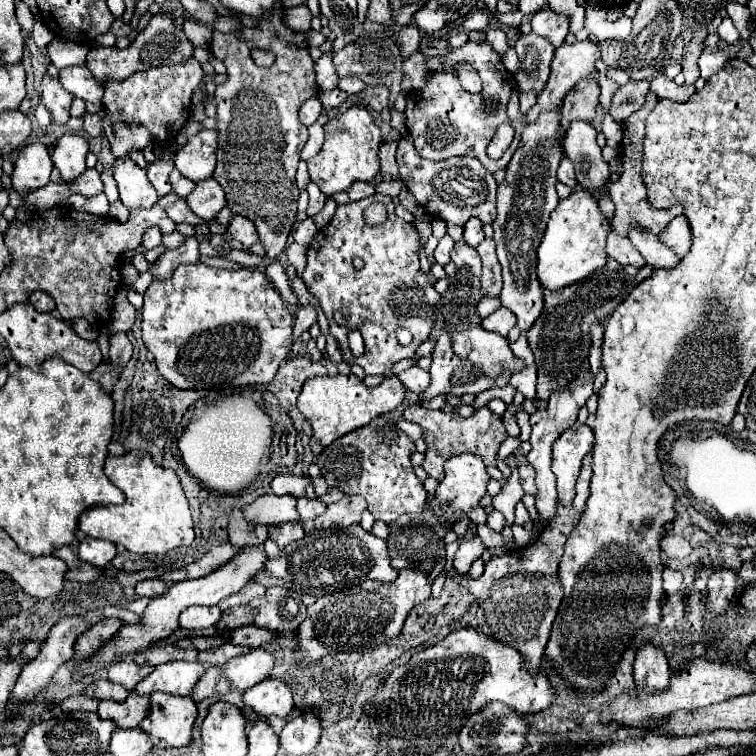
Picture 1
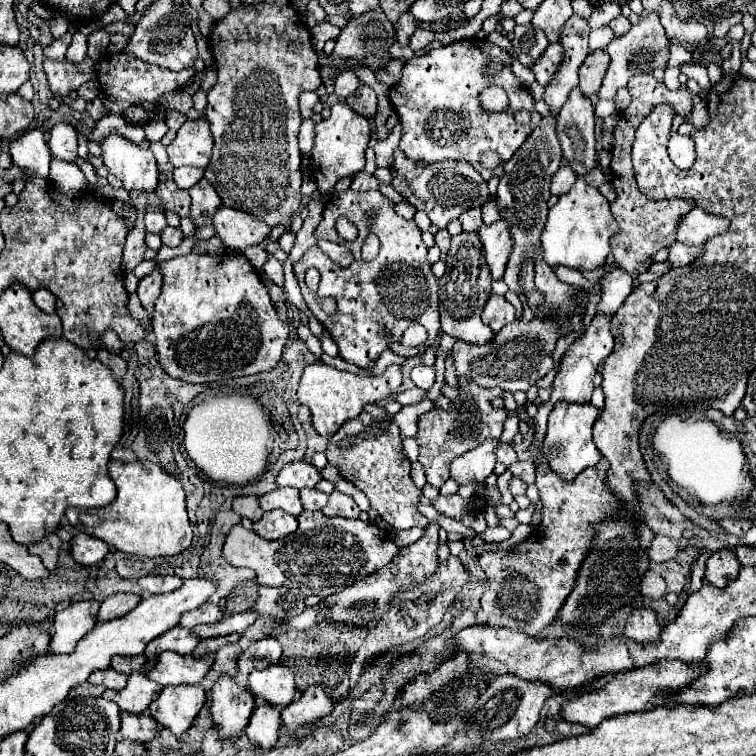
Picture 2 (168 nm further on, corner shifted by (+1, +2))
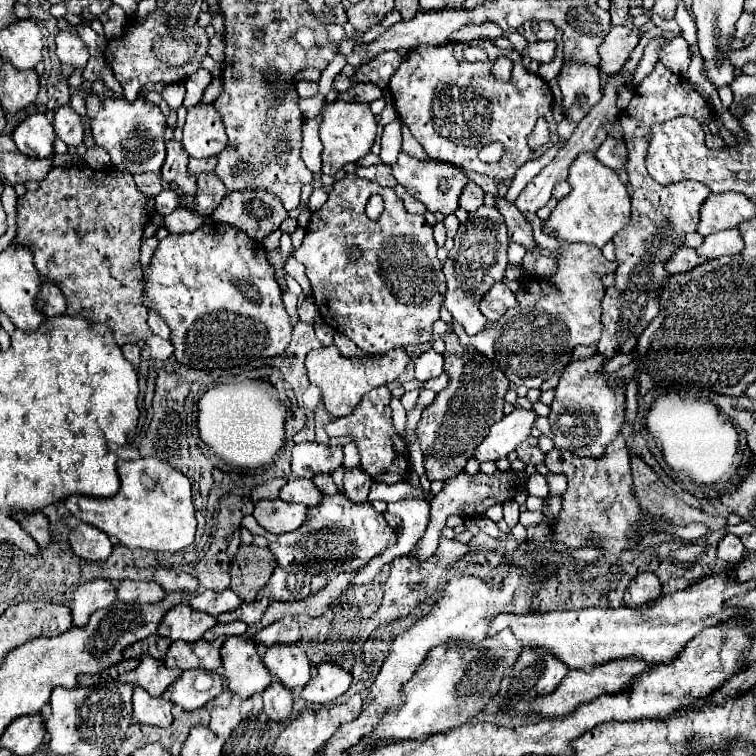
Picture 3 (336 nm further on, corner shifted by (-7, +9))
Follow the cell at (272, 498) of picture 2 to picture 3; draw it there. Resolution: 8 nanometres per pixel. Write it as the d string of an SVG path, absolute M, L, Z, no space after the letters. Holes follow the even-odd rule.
M291 478L279 494L281 500L285 502L301 502L305 506L317 506L323 498L323 494L315 488L313 480L303 480L303 478Z

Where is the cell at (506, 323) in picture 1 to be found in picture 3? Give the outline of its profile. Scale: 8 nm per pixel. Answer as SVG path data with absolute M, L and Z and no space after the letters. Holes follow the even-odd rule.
M495 282L495 286L489 288L489 292L483 296L479 308L487 320L499 320L509 308L517 304L515 294L507 288L505 282Z

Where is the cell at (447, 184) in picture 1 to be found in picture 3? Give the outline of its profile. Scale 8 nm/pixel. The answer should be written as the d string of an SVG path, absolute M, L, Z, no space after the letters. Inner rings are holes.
M399 154L397 162L391 166L393 168L393 176L395 180L419 202L423 202L427 206L429 212L443 212L453 214L457 210L457 200L461 196L461 190L467 184L467 176L463 174L461 168L453 166L453 164L437 164L437 162L419 162L415 158L411 158L409 154Z

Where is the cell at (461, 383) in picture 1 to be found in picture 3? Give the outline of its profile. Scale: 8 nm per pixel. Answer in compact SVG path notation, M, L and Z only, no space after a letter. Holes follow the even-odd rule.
M561 242L559 250L555 254L557 254L555 274L533 276L525 284L521 284L521 288L517 290L519 304L515 308L511 308L505 316L501 316L497 322L487 322L485 328L475 336L467 336L463 332L463 328L457 322L453 322L453 330L457 332L461 344L467 348L475 348L481 354L485 354L487 358L495 360L495 364L503 370L503 374L509 378L509 382L513 382L517 386L525 384L527 388L541 388L541 384L545 380L549 380L555 372L559 372L561 368L565 368L569 364L575 346L595 344L601 336L599 320L601 320L601 312L603 312L601 300L605 296L605 286L603 286L601 278L607 274L613 274L617 270L617 264L605 260L601 250L591 244Z

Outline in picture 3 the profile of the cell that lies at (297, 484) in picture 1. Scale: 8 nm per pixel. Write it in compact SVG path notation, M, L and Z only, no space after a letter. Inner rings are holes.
M301 442L293 448L293 474L299 478L313 478L321 472L333 472L343 464L341 446L325 446L317 442Z

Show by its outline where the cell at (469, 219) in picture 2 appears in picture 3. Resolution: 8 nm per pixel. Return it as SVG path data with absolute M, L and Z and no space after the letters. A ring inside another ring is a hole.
M469 182L459 196L459 206L465 208L467 212L475 212L481 204L483 204L483 190L475 182Z

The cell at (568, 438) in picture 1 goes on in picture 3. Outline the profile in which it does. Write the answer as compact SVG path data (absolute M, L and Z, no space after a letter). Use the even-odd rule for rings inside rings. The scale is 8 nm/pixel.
M593 354L587 360L571 362L561 372L555 398L549 408L551 412L547 418L555 434L555 446L575 452L577 456L599 458L607 444L617 438L625 420L625 384L617 380L609 382L605 372L605 356Z

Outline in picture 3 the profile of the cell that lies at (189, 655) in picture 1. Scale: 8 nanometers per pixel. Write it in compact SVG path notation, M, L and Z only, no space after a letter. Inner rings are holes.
M177 604L161 620L161 624L157 628L157 634L167 636L171 640L195 642L215 624L217 624L217 620L213 616L199 614L199 612L191 610L189 604Z

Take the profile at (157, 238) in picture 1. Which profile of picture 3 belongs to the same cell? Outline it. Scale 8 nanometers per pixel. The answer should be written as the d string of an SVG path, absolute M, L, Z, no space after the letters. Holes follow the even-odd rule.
M165 188L155 196L155 210L165 216L171 214L177 206L179 206L179 194L171 188Z

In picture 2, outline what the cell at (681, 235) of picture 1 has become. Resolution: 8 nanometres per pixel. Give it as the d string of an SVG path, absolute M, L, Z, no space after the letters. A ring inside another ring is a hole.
M699 207L691 209L683 219L679 219L677 241L685 245L703 245L709 237L727 231L729 221L719 215L711 215Z

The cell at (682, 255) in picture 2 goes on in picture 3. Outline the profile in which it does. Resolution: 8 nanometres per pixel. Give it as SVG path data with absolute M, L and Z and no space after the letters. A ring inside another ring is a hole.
M737 228L715 232L705 238L703 246L697 252L705 258L719 258L719 256L735 256L743 252L743 238Z

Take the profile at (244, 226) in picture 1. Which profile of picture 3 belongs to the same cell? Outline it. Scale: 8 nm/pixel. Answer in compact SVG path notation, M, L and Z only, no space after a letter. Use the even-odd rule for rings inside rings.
M263 190L229 192L211 214L215 222L231 224L253 240L263 240L289 218L277 196Z

